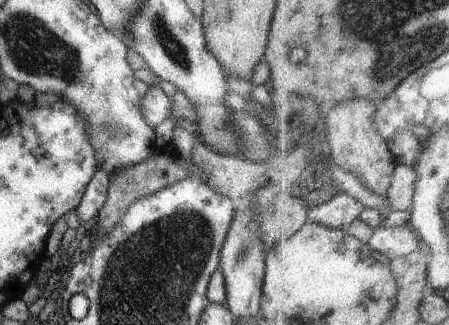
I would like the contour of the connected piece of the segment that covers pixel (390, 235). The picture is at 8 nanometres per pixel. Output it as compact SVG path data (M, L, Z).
M388 226L375 229L369 243L390 259L407 256L418 250L419 235L409 226Z

